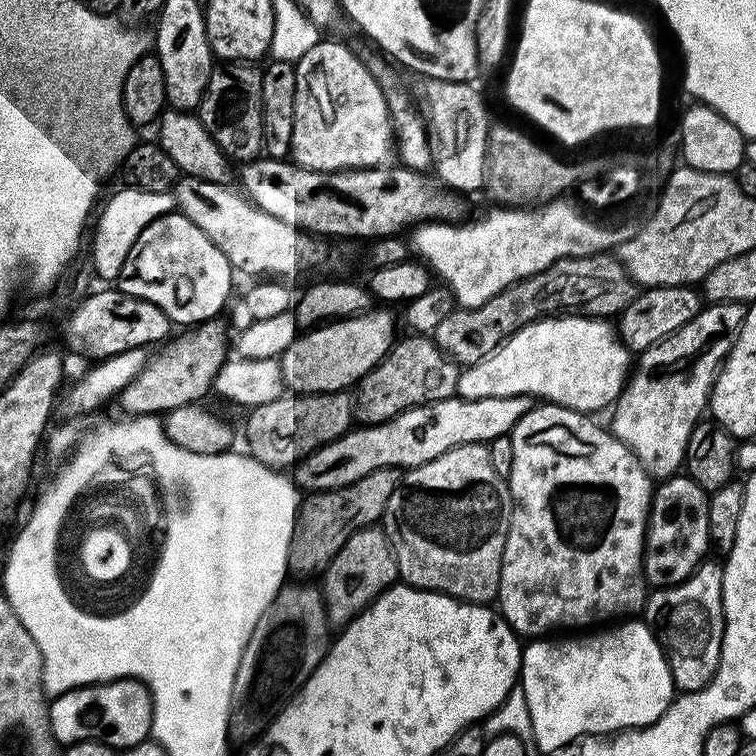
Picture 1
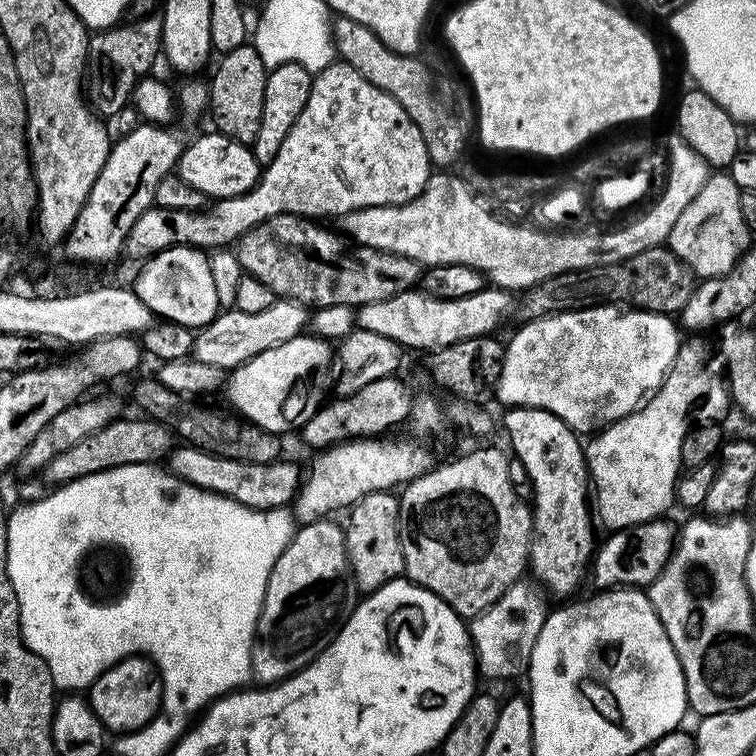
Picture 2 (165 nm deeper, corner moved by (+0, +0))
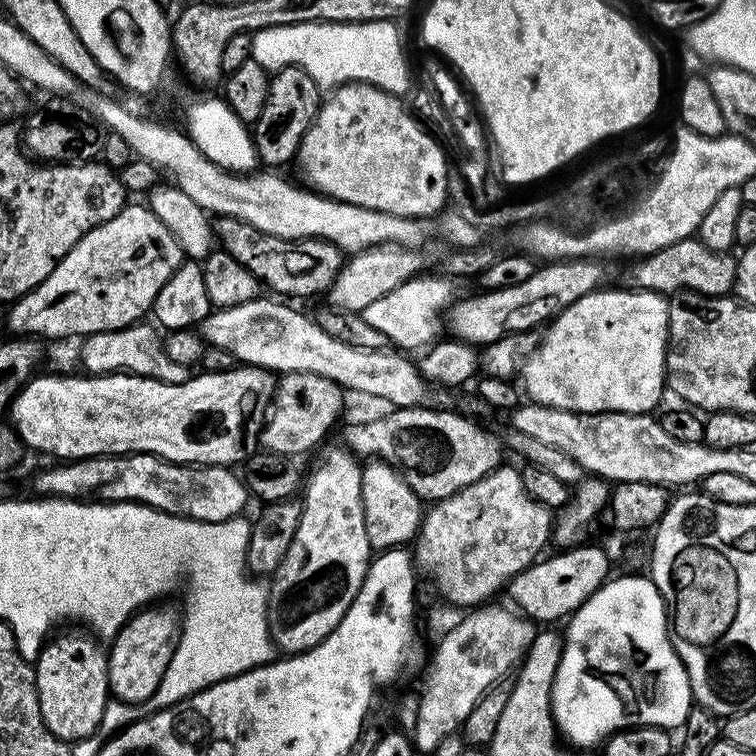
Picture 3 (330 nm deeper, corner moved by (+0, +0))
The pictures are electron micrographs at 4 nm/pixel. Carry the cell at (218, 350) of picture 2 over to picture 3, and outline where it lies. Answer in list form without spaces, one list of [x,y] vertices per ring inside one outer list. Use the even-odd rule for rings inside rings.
[[[380,245],[366,251],[353,253],[344,263],[334,283],[326,293],[326,299],[333,309],[363,313],[366,306],[382,298],[423,271],[424,256],[419,249],[400,245]]]

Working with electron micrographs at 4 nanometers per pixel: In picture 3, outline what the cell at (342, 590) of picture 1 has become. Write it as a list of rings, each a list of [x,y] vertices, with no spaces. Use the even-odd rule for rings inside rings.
[[[373,459],[365,463],[360,481],[366,538],[370,538],[370,546],[374,550],[387,550],[411,545],[420,530],[422,519],[420,496],[414,494],[414,490],[405,482],[404,477],[391,464],[386,464],[383,460]]]

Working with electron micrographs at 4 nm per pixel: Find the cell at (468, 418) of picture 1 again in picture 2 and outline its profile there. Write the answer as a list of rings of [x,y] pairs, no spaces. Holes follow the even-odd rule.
[[[177,447],[167,457],[166,464],[173,474],[190,482],[194,486],[204,488],[208,492],[217,492],[219,496],[228,496],[247,508],[257,508],[260,512],[269,512],[272,508],[283,508],[291,505],[297,488],[302,483],[302,472],[296,464],[287,458],[270,461],[269,464],[231,460],[230,457],[217,455],[212,450],[199,452],[196,448]]]

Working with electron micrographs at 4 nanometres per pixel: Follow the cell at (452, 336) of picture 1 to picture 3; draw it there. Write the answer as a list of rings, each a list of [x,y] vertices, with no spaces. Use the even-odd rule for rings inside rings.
[[[698,238],[679,240],[657,252],[637,259],[636,264],[624,280],[629,289],[641,292],[656,292],[660,296],[671,297],[686,291],[697,292],[703,296],[727,296],[736,286],[737,257],[731,251],[715,252]]]

